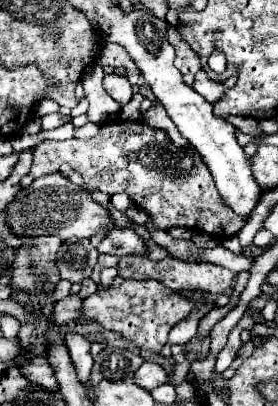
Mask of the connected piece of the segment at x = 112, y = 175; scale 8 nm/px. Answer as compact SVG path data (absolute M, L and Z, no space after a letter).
M143 120L107 122L99 128L99 134L89 140L71 138L63 142L43 142L35 148L29 176L39 178L43 174L57 172L61 164L69 164L75 172L79 172L85 182L83 188L89 192L99 190L109 196L117 192L129 194L135 206L145 210L153 218L153 224L161 230L185 226L195 232L227 240L247 222L247 218L235 214L223 198L219 198L207 164L193 148L177 148L165 130L151 128Z

